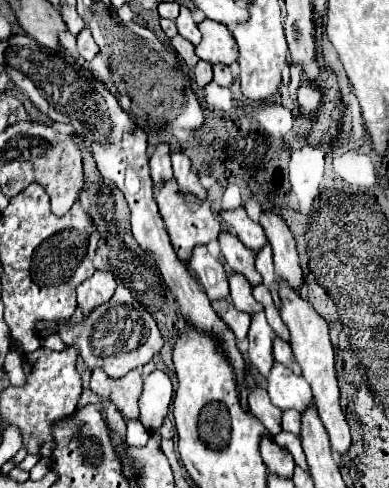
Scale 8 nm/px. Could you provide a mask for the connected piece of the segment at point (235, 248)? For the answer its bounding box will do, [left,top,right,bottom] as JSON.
[219,234,261,286]

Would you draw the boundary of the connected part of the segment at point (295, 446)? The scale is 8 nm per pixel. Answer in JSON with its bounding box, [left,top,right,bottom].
[273,432,309,472]

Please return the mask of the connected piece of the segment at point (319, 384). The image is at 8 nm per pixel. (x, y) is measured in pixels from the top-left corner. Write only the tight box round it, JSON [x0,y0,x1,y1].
[279,282,351,456]

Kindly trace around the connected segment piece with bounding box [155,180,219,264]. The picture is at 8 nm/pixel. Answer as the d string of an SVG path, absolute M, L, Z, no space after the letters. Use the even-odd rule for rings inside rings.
M171 180L163 188L159 188L157 194L155 194L155 200L159 204L159 214L163 216L165 230L169 234L171 246L175 248L177 258L183 264L189 264L189 254L193 252L193 248L197 244L209 244L211 240L217 238L217 234L219 234L219 220L217 220L215 212L211 208L211 204L207 200L197 200L193 196L181 196L177 192L175 180Z

